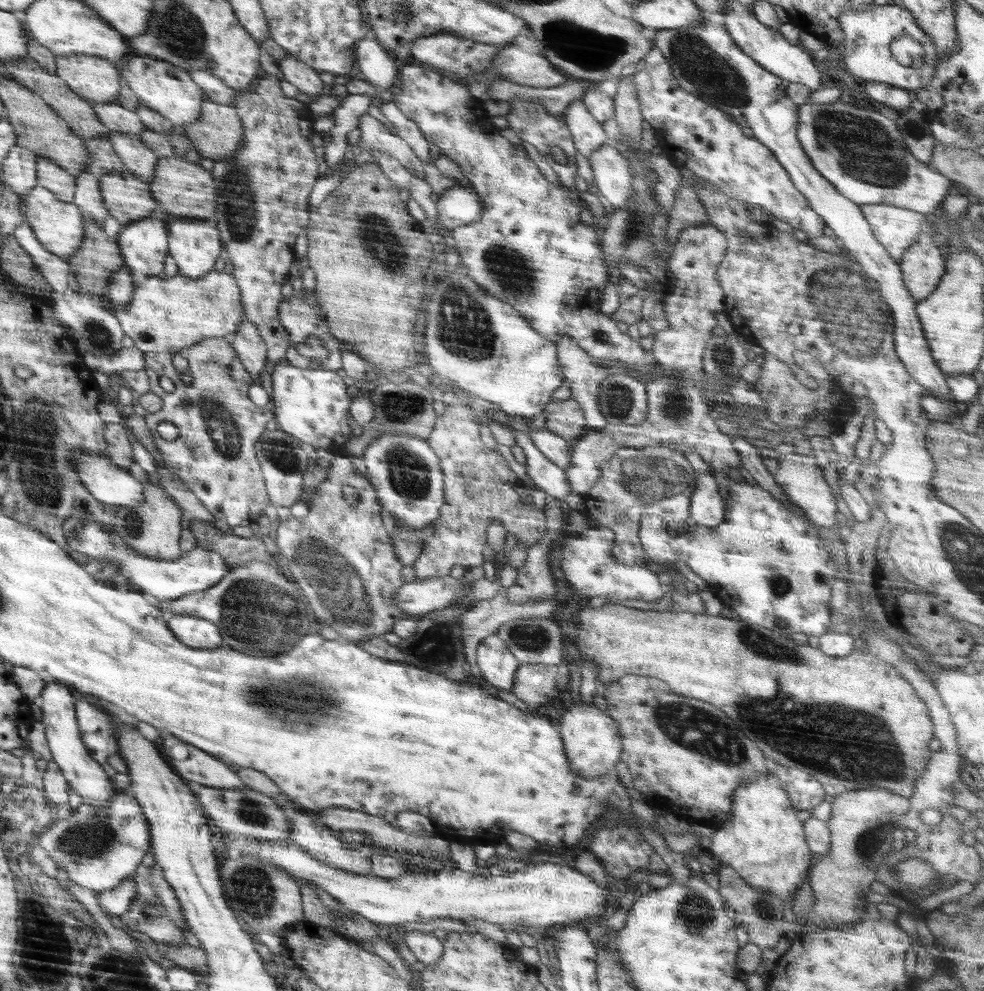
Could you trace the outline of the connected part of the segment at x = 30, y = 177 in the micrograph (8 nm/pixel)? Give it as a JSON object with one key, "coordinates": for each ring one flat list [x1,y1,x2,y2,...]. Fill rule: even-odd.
{"coordinates":[[26,148,14,150,14,154,10,154,10,158,6,158,2,166,2,182,16,194,30,193,38,185,37,158,33,151]]}

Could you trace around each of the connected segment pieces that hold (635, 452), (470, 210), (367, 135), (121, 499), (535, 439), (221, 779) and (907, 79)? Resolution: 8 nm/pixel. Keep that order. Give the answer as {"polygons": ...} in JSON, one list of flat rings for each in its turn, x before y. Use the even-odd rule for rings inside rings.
{"polygons":[[[671,445,618,448,612,458,600,464,600,476,589,492,582,495,583,505,578,512,594,523,594,529,607,527,615,533,613,558,616,563,648,567,646,560,650,558,643,552,638,537,642,515,661,515,670,530,679,522,686,524,696,476,698,473,685,454]],[[456,185,439,195,435,204,437,220,444,229,464,227,465,224,478,222,482,212,482,201,470,186]],[[365,113,358,120,358,128,361,130,361,139,357,148,362,148,362,151,386,152,394,156,408,170,408,173,412,174,412,177,425,181,422,161,414,154,412,147,398,135,392,134,384,124,380,123,380,120]],[[82,452,82,458,78,458,78,469,84,490,92,493,98,501,119,507,144,504,142,483,107,456,96,458]],[[547,428,531,432,532,442,548,460,563,469,570,466,572,443]],[[168,734,168,737,162,738,162,756,166,758,166,761,172,766,174,771,180,775,187,783,192,785,192,782,196,784,195,787,199,787,200,784,204,786,216,787,216,788,236,788,244,789,246,784,242,784,240,776,232,770,226,764,223,759,212,754,208,754,203,750,196,748,194,745,187,745,179,738,176,738,173,734]],[[893,2,884,6,864,6,864,8,856,8,856,10,848,10,840,14,838,20,844,36,842,45,846,47,843,68,849,74,850,80,882,82,907,90,930,85,938,64,935,47,920,26,914,22,914,16,906,8,895,5],[902,36,910,36,924,47,926,54,924,64,920,68,908,68,895,60,890,51,890,44]]]}

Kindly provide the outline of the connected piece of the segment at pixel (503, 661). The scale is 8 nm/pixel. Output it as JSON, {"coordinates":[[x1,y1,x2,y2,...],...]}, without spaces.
{"coordinates":[[496,633,487,636,478,645,477,657,478,667,487,683,504,692,512,692,512,682,516,678,516,670,521,666,521,663,508,651,508,646]]}

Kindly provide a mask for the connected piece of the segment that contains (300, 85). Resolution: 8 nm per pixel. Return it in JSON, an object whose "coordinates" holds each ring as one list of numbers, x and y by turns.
{"coordinates":[[290,54,282,62,279,62,280,71,282,71,285,80,294,84,302,94,310,96,316,101,320,96,324,95,324,82,320,79,317,71,299,62]]}

